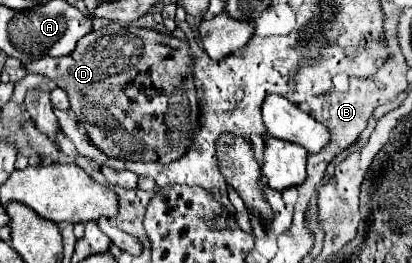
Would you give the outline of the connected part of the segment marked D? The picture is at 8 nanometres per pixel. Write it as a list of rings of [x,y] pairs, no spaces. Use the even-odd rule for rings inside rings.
[[[118,24],[102,26],[100,30],[88,32],[78,40],[78,46],[72,54],[62,58],[44,56],[26,64],[26,72],[44,74],[66,90],[70,98],[70,108],[76,114],[78,122],[86,128],[90,140],[108,156],[122,160],[144,160],[144,162],[174,162],[186,154],[192,144],[196,122],[198,122],[198,94],[192,76],[192,60],[188,54],[186,42],[174,36],[160,36],[156,30],[138,28],[142,36],[134,36],[134,26],[130,26],[130,38],[118,38],[118,32],[124,28]],[[170,102],[176,102],[176,116],[168,116]]]

